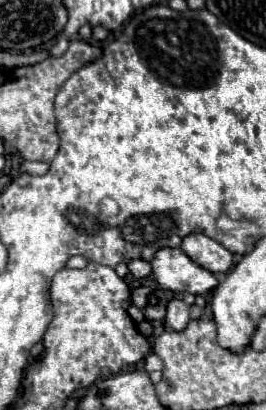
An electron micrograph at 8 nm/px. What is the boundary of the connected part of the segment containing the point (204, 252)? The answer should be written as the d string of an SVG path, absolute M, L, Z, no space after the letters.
M189 234L183 238L181 250L209 272L227 272L233 266L233 254L205 234Z

